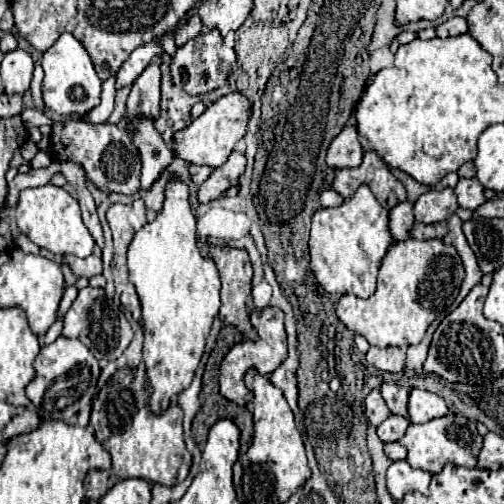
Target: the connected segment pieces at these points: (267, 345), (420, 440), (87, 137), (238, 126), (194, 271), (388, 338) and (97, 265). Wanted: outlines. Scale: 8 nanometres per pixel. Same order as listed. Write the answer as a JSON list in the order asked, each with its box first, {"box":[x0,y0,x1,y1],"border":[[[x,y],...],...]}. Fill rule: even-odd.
[{"box":[219,308,287,406],"border":[[[265,308],[265,310],[253,310],[251,314],[251,324],[257,328],[259,338],[253,340],[243,340],[239,344],[235,344],[223,358],[221,362],[221,376],[219,376],[219,384],[221,384],[221,394],[239,404],[245,406],[251,402],[253,394],[251,390],[243,384],[243,376],[249,368],[257,368],[259,374],[271,374],[285,358],[287,358],[287,336],[285,336],[285,328],[283,328],[283,312],[279,308]]]},{"box":[399,414,483,474],"border":[[[447,414],[441,418],[433,418],[425,424],[409,424],[405,436],[399,440],[407,448],[407,462],[413,468],[421,468],[431,474],[439,474],[445,464],[477,468],[477,456],[483,448],[483,436],[477,432],[475,424],[469,422],[465,416]]]},{"box":[49,118,141,194],"border":[[[65,118],[53,122],[49,156],[57,162],[75,162],[83,168],[85,178],[91,180],[101,192],[137,194],[141,190],[141,158],[137,146],[131,142],[129,132],[117,124],[91,124],[81,118]]]},{"box":[175,92,251,168],"border":[[[231,92],[215,100],[183,132],[175,134],[175,152],[191,164],[205,164],[211,168],[219,168],[227,162],[235,144],[245,136],[249,118],[251,118],[251,100],[245,98],[241,92]]]},{"box":[127,174,221,414],"border":[[[171,174],[171,180],[165,186],[165,200],[163,208],[157,212],[157,216],[147,222],[131,240],[127,250],[127,262],[129,262],[129,278],[135,284],[135,290],[141,300],[143,308],[143,332],[145,332],[145,344],[143,344],[143,360],[147,368],[147,378],[153,388],[153,394],[149,398],[149,408],[155,414],[161,414],[167,410],[167,406],[177,398],[181,390],[185,390],[191,384],[191,378],[201,362],[205,338],[209,336],[213,318],[219,312],[219,288],[221,278],[217,272],[217,266],[211,258],[203,258],[201,250],[197,246],[197,230],[195,230],[195,212],[189,202],[189,186],[177,178],[177,174]]]},{"box":[337,238,463,348],"border":[[[407,238],[403,242],[395,242],[387,250],[377,276],[375,294],[367,300],[343,294],[337,304],[337,316],[351,332],[365,336],[371,346],[407,348],[411,344],[419,344],[429,324],[455,302],[463,274],[461,258],[453,246],[447,246],[437,238]]]},{"box":[63,254,103,278],"border":[[[91,254],[91,256],[87,256],[87,258],[65,256],[63,260],[69,264],[71,272],[73,272],[77,278],[81,278],[81,276],[91,278],[91,276],[97,276],[97,274],[103,272],[103,266],[101,266],[101,258],[99,258],[99,254],[97,254],[97,256]]]}]

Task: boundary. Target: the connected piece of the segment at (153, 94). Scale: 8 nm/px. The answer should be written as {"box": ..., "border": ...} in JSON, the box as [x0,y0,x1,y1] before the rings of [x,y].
{"box":[125,62,161,118],"border":[[[151,62],[141,72],[141,76],[133,82],[131,94],[127,98],[127,114],[125,114],[125,118],[131,118],[131,114],[143,114],[147,118],[157,118],[159,116],[159,100],[161,100],[161,68]]]}

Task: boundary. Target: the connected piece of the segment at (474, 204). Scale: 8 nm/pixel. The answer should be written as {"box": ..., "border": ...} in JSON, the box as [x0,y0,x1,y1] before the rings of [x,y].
{"box":[455,178,487,210],"border":[[[459,178],[459,184],[455,186],[455,194],[457,194],[457,202],[461,208],[467,210],[477,210],[481,204],[487,202],[485,198],[485,188],[481,186],[481,182],[477,178]]]}

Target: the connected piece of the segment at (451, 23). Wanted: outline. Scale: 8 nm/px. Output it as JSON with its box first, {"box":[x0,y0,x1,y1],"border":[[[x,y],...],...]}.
{"box":[437,18,469,38],"border":[[[449,18],[447,22],[439,24],[437,28],[437,36],[439,38],[449,38],[449,36],[461,36],[469,30],[469,24],[465,18]]]}

